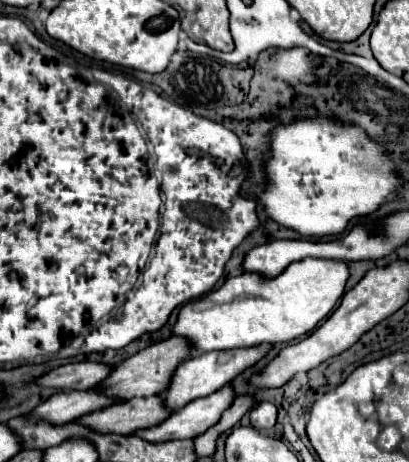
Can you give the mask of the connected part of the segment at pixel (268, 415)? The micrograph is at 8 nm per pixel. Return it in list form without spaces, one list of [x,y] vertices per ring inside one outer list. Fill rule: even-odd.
[[[259,401],[249,411],[249,417],[251,417],[251,425],[255,429],[271,429],[277,419],[277,407],[269,401]]]

